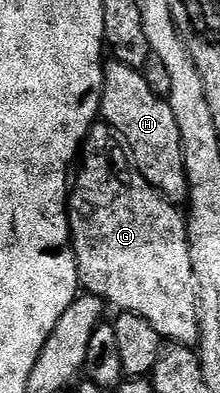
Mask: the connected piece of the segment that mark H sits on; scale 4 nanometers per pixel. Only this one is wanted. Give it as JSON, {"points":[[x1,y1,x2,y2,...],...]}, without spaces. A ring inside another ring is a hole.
{"points":[[111,61,103,68,103,100,99,106,102,122,117,129,127,142,134,166,164,199,176,205,187,202,187,173,183,168,183,142,173,117,170,102,149,89,142,70,118,61]]}

